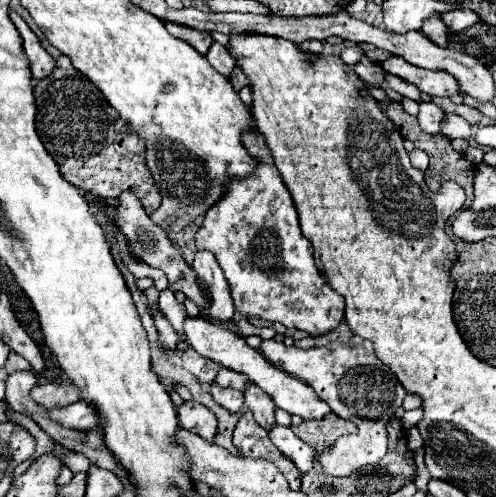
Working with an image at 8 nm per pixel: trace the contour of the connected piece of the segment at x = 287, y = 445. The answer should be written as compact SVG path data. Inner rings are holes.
M274 426L270 430L270 440L274 442L274 446L294 462L294 466L300 470L300 474L306 474L312 470L314 464L314 456L318 454L314 446L302 442L300 438L294 436L294 432L290 428L284 426Z

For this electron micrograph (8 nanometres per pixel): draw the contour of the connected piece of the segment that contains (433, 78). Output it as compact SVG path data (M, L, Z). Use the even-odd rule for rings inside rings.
M388 56L382 62L382 68L384 68L384 72L398 76L400 80L404 80L408 84L414 84L420 92L424 92L428 96L452 96L460 88L458 82L448 72L416 68L398 56Z

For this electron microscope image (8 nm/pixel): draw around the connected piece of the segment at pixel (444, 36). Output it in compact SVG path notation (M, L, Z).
M440 14L430 16L430 20L424 20L420 32L426 32L426 38L430 38L440 48L446 48L448 46L448 38L452 36L452 30L442 22Z

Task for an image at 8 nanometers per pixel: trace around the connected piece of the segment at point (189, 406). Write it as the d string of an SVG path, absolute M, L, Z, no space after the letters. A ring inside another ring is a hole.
M184 402L184 406L178 408L178 418L182 428L202 436L204 440L212 442L218 432L218 420L214 412L198 402Z

